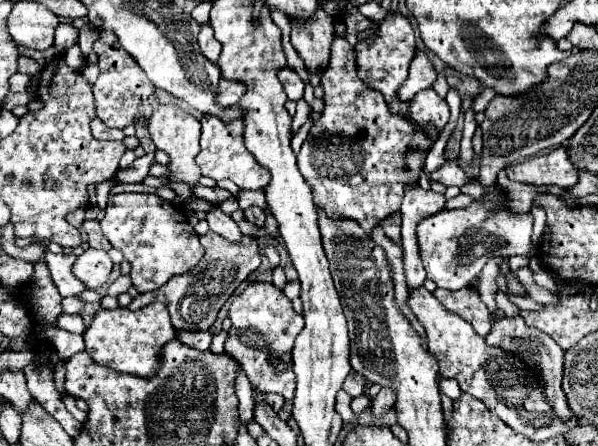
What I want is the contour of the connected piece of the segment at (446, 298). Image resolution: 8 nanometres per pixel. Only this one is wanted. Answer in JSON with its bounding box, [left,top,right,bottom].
[433,286,492,336]

